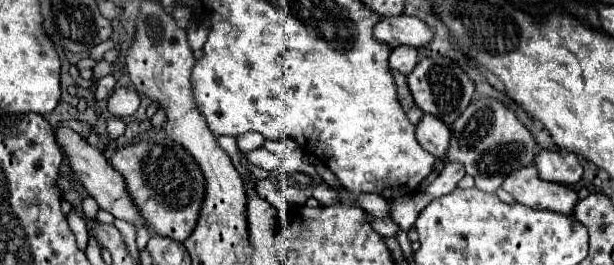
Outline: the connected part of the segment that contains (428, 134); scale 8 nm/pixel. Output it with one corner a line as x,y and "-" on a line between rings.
424,113
424,117
416,125
418,143
422,143
438,159
448,149
448,135
450,135
448,127
444,123
440,123
440,119
436,119
434,115
428,115
428,113

